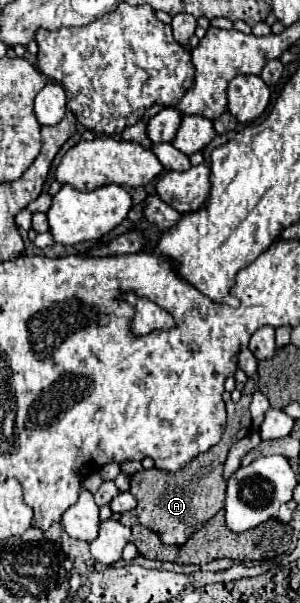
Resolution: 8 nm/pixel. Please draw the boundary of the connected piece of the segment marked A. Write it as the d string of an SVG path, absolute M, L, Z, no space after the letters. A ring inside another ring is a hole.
M242 395L240 401L236 403L232 399L226 401L228 427L222 439L218 441L218 445L210 447L206 453L200 453L198 457L194 457L194 461L190 461L186 469L180 469L178 473L166 473L164 469L152 467L152 469L142 469L136 475L132 475L130 493L136 497L138 505L132 511L124 513L120 523L126 527L140 523L152 529L164 545L172 545L172 547L182 547L192 533L202 529L202 525L224 507L226 481L222 477L222 465L226 461L228 449L232 447L232 443L246 437L252 427L250 411L248 411L250 401L252 401L250 395Z

